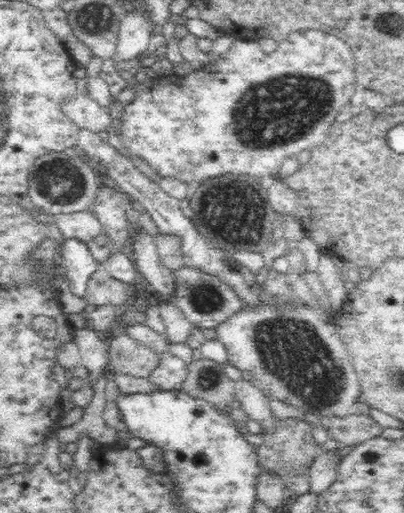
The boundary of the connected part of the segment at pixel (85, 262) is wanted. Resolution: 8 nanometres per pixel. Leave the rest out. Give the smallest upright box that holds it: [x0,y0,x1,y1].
[59,239,100,299]

